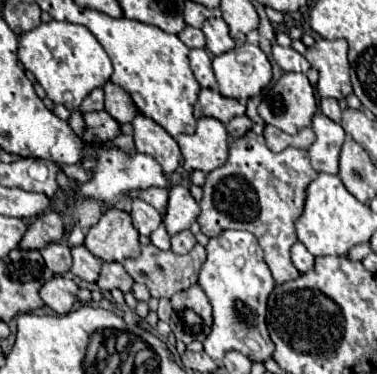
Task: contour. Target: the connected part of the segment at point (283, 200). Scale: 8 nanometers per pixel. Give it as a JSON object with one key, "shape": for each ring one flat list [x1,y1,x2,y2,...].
{"shape":[[248,131,244,137,234,139,230,143,230,155,228,155,226,165,222,165,222,167,218,167,218,169,214,169,206,175,206,183,202,187,204,197,200,201,202,211,198,215,200,229,208,237,216,237,226,229,250,231,258,239,260,247,264,249,266,263,268,263,274,279,278,283,298,279,300,271,292,265,292,259,290,259,290,247,298,241,294,223,302,215,302,207,304,207,304,201,306,201,306,187,316,177,318,177,318,173,310,165,308,151,302,151,302,149,296,149,296,147,286,147,284,151,274,153,266,147,266,141,264,141,262,135,256,135,254,131]]}

